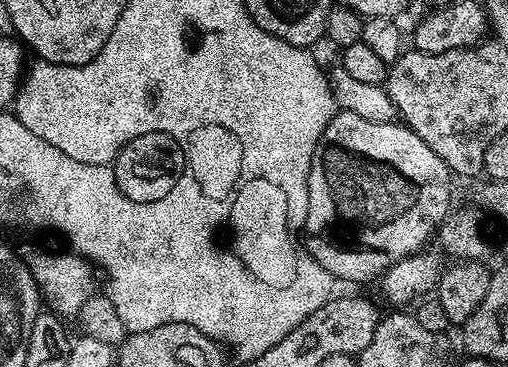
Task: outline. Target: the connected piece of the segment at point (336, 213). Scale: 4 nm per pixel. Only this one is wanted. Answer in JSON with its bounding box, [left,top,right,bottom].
[304,110,451,283]

